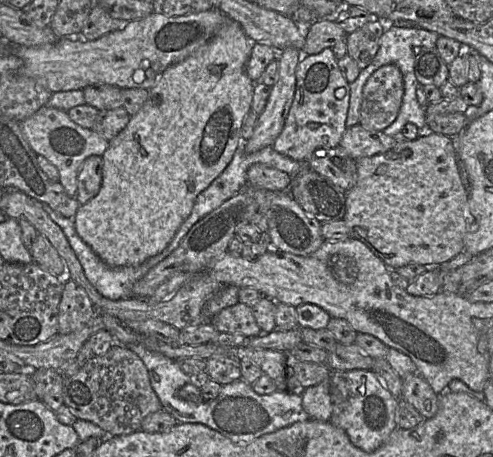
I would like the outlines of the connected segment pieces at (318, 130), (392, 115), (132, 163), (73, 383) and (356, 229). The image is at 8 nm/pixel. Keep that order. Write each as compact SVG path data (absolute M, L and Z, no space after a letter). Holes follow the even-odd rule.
M332 48L318 54L303 55L296 68L296 90L284 128L272 144L273 149L299 162L308 162L319 149L335 148L347 130L346 120L350 104L350 85L339 68ZM345 89L345 96L337 99L335 91Z
M395 64L381 66L363 88L359 124L369 131L383 131L397 118L403 95L400 69Z
M228 20L214 36L193 54L181 62L169 66L161 75L157 84L150 90L151 112L145 112L143 106L133 116L126 127L109 141L108 149L102 155L103 179L98 194L86 204L80 205L74 216L75 230L79 237L91 247L95 254L107 265L112 267L134 266L146 259L159 254L169 244L181 224L190 215L197 196L204 191L214 179L231 162L237 148L242 143L241 127L246 115L252 110L255 82L245 71L245 65L251 55L254 42L245 34L242 26L235 20Z
M114 344L105 354L94 356L73 376L64 376L63 400L77 419L96 424L108 436L128 435L136 432L141 428L146 416L163 409L151 386L145 364L135 352L121 344Z
M422 131L414 140L406 140L398 137L397 144L387 152L373 156L362 157L357 160L357 178L354 186L346 192L346 209L343 218L349 230L350 238L364 243L374 255L380 258L386 266L395 271L397 268L409 264L420 264L427 267L438 267L448 262L464 250L464 235L467 232L468 223L468 194L460 177L457 164L456 143L448 136Z

